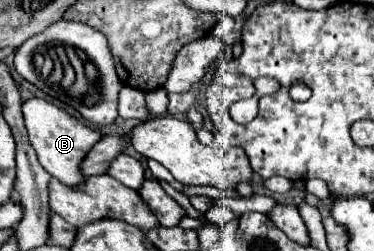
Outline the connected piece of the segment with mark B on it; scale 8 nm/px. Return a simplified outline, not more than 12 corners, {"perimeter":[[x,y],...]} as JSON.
{"perimeter":[[23,103],[39,163],[65,185],[101,139],[57,105]]}

